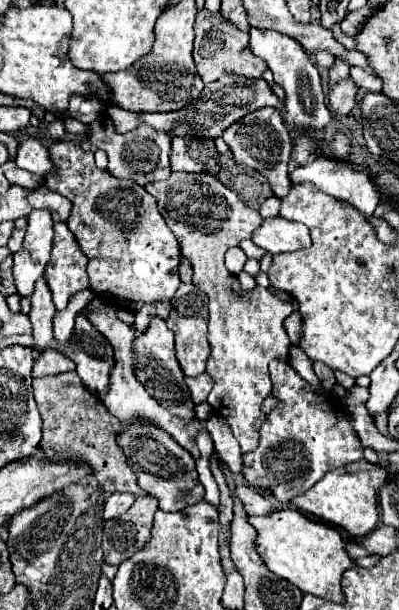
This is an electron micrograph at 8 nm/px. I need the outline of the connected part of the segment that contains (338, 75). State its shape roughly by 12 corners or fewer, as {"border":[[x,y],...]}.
{"border":[[341,59],[329,69],[331,85],[349,79],[349,65]]}

